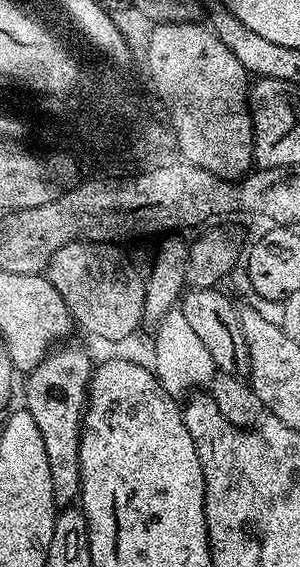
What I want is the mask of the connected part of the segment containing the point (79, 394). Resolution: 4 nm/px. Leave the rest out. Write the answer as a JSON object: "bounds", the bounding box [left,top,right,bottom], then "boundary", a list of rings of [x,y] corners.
{"bounds":[23,343,94,509],"boundary":[[[61,343],[34,367],[32,373],[27,374],[24,385],[23,408],[34,415],[34,423],[38,423],[38,431],[42,431],[42,443],[46,443],[46,455],[50,459],[50,481],[53,484],[55,505],[58,509],[69,508],[80,493],[80,426],[84,423],[84,413],[89,405],[88,385],[92,381],[94,361],[88,358],[84,349],[76,345]]]}

